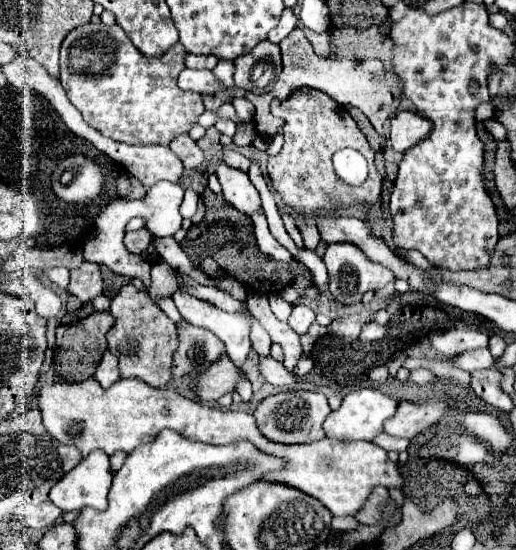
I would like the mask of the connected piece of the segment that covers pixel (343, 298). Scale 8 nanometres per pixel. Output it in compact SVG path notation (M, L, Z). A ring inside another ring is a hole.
M339 242L339 244L329 244L327 250L325 250L325 256L323 256L323 262L327 266L327 272L329 272L329 292L333 294L333 298L345 306L351 306L351 304L359 304L361 302L361 296L367 292L367 290L377 290L377 288L383 288L387 282L391 282L395 276L393 272L389 272L385 266L381 264L375 264L371 262L369 258L365 258L365 254L353 246L353 244L347 244L347 242Z

